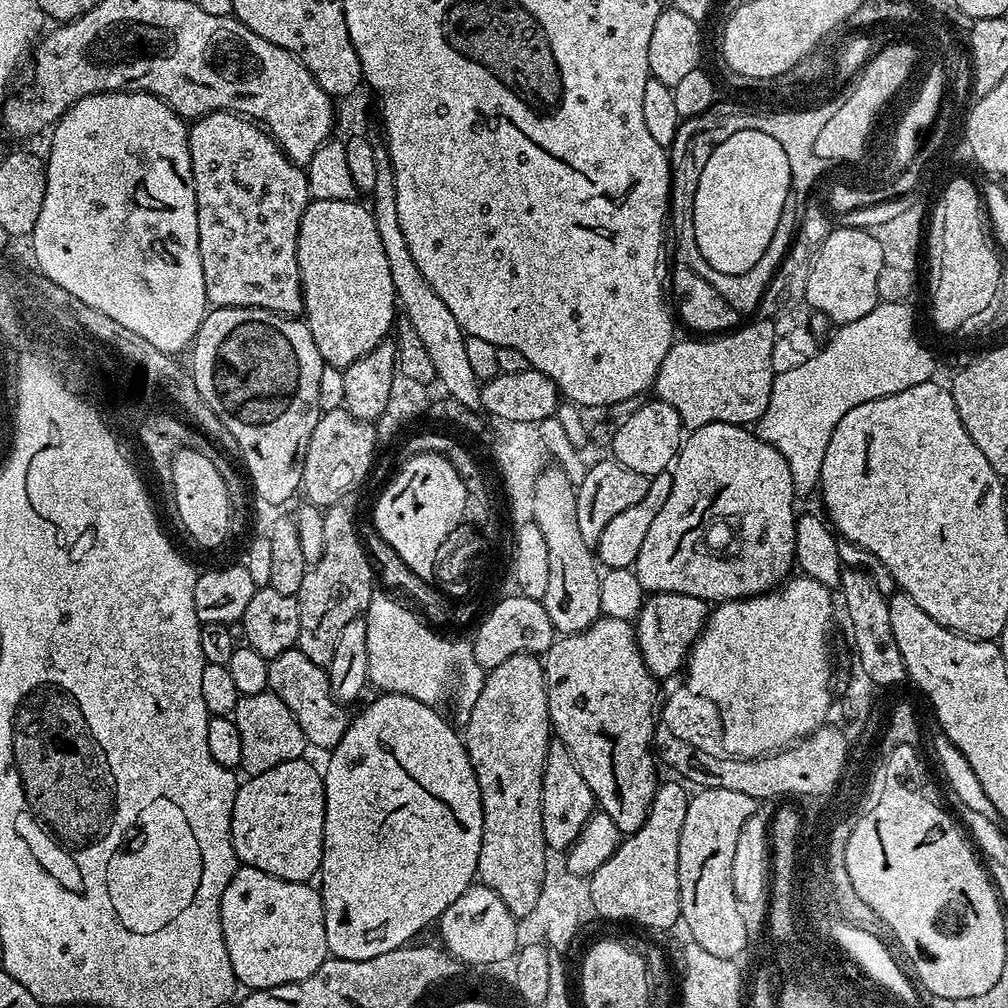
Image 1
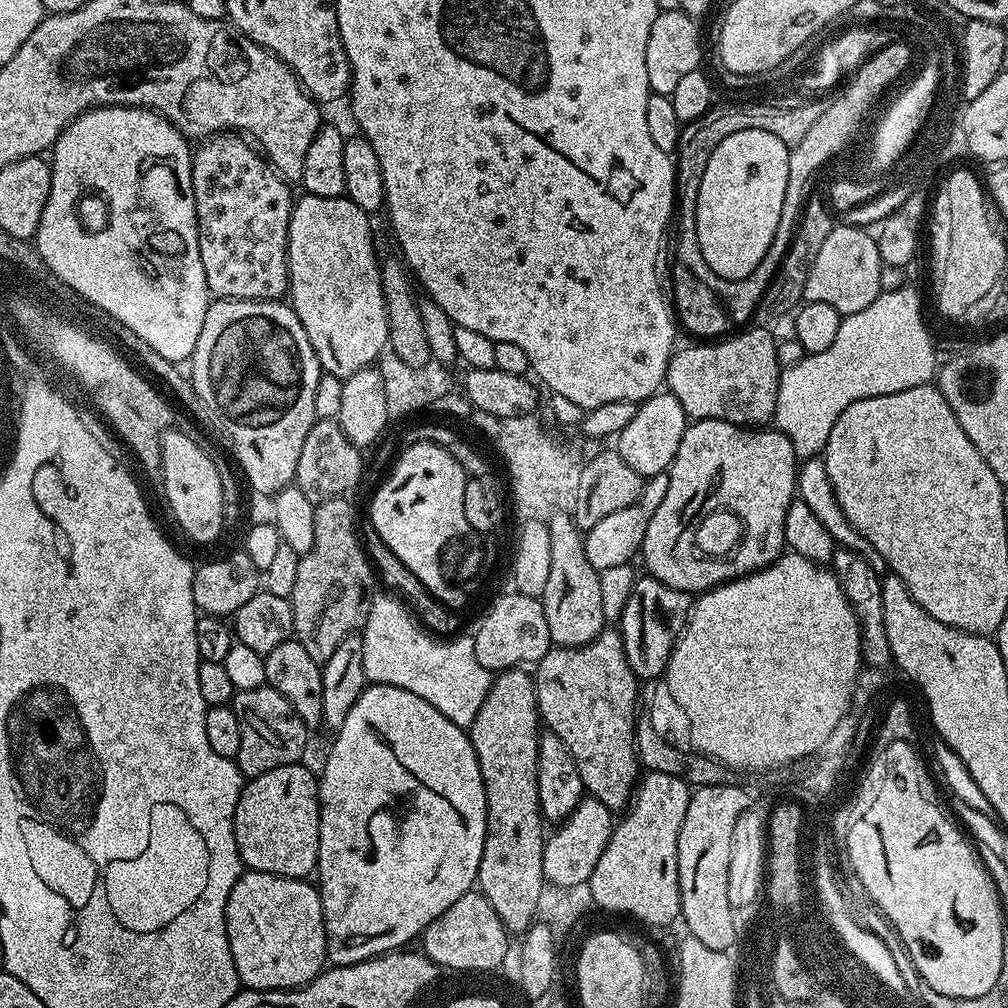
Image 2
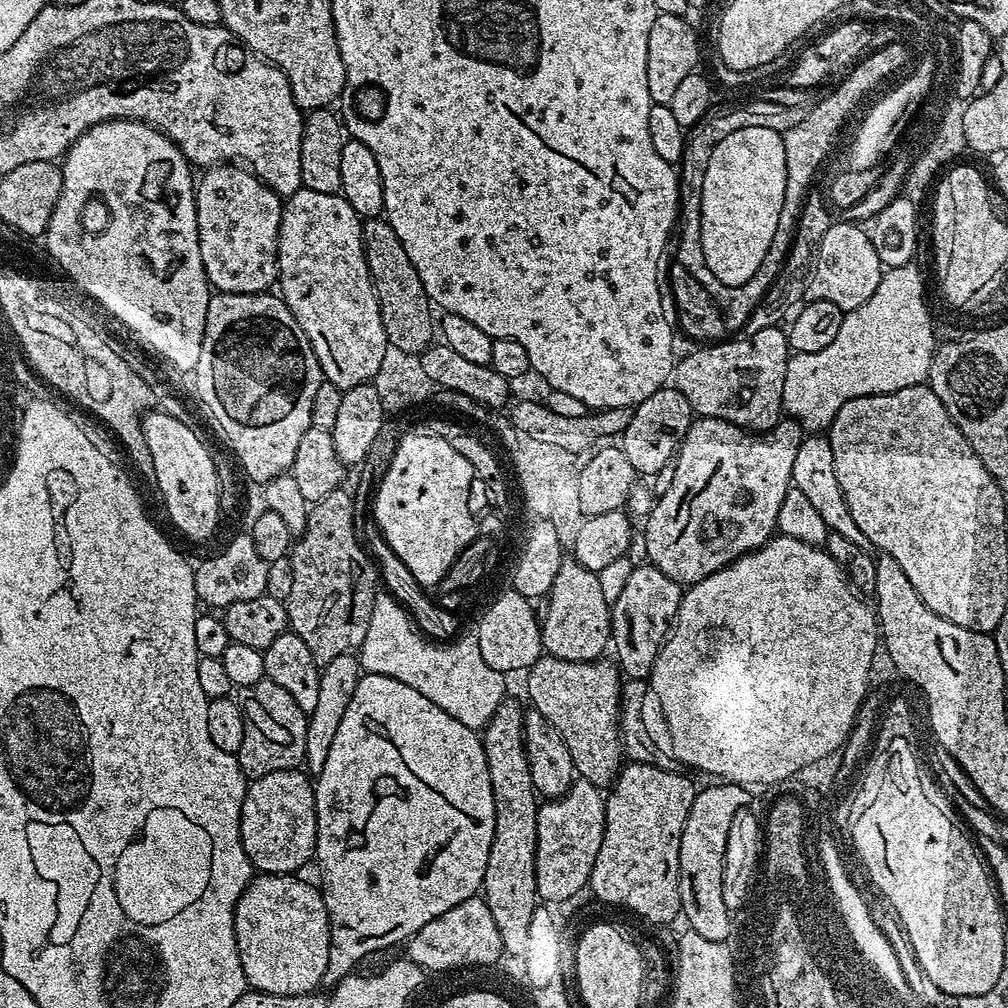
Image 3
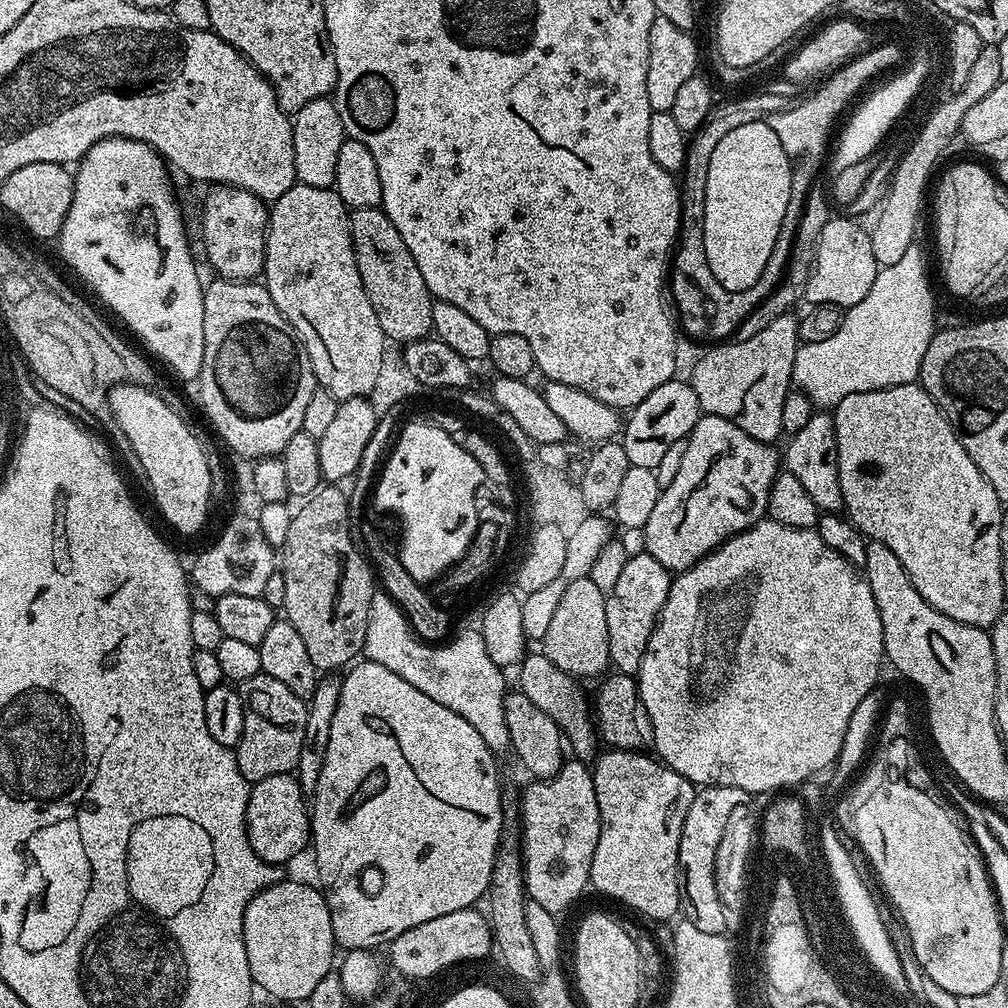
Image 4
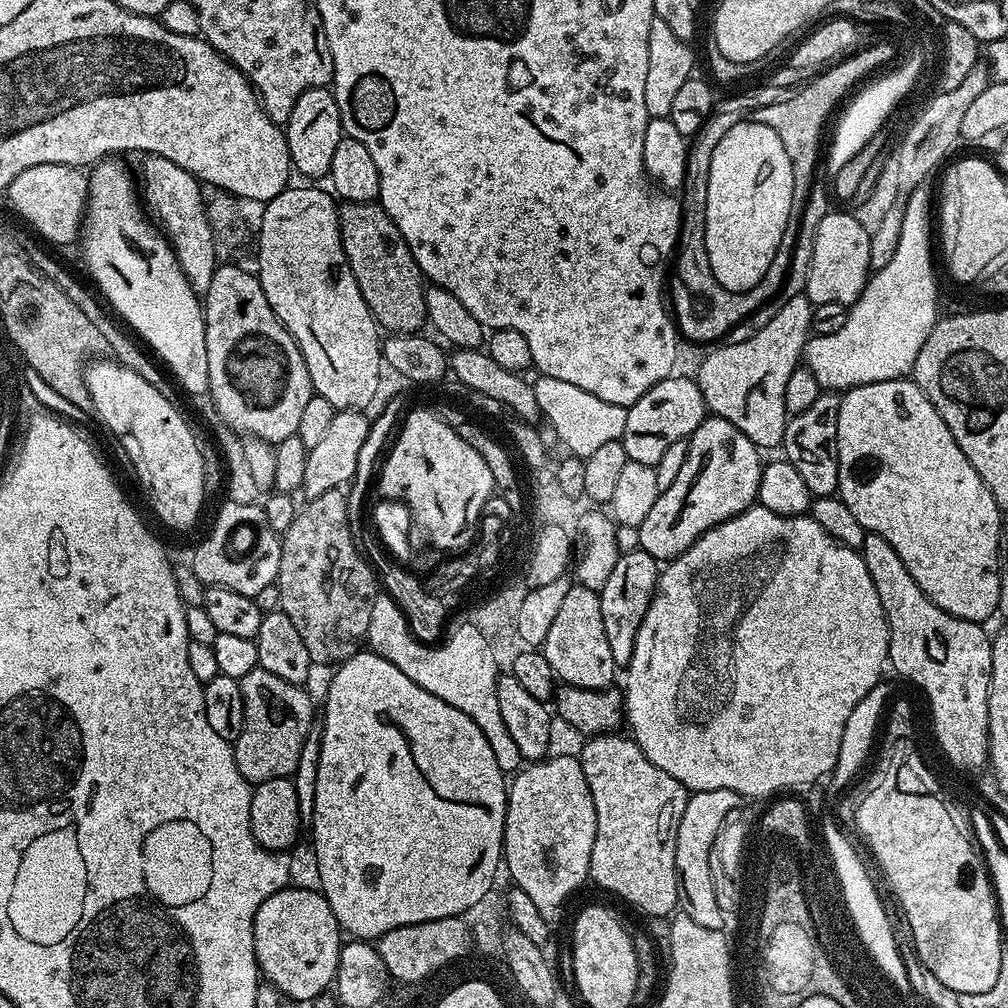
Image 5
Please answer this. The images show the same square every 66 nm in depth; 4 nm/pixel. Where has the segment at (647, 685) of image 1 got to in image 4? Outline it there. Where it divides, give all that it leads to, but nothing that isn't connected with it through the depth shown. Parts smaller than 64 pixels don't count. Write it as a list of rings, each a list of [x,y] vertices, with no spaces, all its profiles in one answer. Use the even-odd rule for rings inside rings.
[[[540,650],[529,651],[520,660],[518,670],[520,670],[519,691],[524,692],[526,698],[530,698],[530,702],[534,702],[534,706],[538,706],[538,710],[542,710],[545,714],[550,714],[550,718],[554,718],[554,722],[559,726],[567,747],[575,759],[591,761],[598,752],[598,747],[596,748],[598,733],[594,727],[594,716],[590,711],[589,697],[588,700],[584,697],[583,690],[576,685],[579,683],[562,670],[558,670],[558,666],[554,666],[554,662],[550,662],[550,658],[546,658],[543,651]]]

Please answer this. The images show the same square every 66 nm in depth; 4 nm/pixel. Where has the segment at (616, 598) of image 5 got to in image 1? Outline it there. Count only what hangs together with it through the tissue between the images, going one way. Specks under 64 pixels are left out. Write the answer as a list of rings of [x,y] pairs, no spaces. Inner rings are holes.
[[[654,592],[644,600],[634,619],[636,641],[650,674],[657,678],[672,676],[685,667],[688,653],[708,620],[709,605],[702,598],[677,592]]]

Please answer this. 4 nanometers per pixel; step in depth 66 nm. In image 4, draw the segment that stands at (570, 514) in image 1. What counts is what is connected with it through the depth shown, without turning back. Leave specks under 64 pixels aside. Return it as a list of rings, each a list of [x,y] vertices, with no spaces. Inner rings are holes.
[[[583,576],[569,580],[558,598],[558,610],[554,610],[554,619],[546,626],[542,641],[542,651],[558,670],[568,676],[603,677],[610,668],[610,638],[606,630],[606,595],[596,587],[592,579]]]

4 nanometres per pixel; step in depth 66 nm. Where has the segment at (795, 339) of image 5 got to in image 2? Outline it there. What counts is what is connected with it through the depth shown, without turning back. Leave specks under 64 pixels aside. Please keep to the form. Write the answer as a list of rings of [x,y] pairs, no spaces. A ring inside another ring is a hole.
[[[752,326],[749,332],[740,332],[737,336],[729,335],[727,338],[717,339],[715,342],[696,342],[693,348],[684,348],[673,351],[672,360],[668,364],[668,374],[666,377],[667,391],[672,393],[674,398],[678,398],[678,402],[682,402],[682,410],[688,415],[689,421],[693,420],[725,420],[731,424],[741,426],[764,426],[764,424],[773,419],[776,414],[776,403],[778,402],[778,386],[780,385],[780,374],[782,371],[782,363],[780,364],[780,356],[776,353],[776,340],[768,333],[769,329],[764,326]]]

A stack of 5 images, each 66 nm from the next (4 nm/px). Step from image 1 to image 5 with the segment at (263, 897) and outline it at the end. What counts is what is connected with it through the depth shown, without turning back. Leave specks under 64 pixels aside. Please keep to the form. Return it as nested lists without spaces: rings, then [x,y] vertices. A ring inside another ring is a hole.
[[[289,886],[278,890],[254,914],[254,950],[263,979],[273,984],[281,997],[306,1002],[312,1002],[333,987],[342,945],[342,929],[334,918],[334,910],[330,910],[330,902],[326,902],[323,892],[312,888]]]

